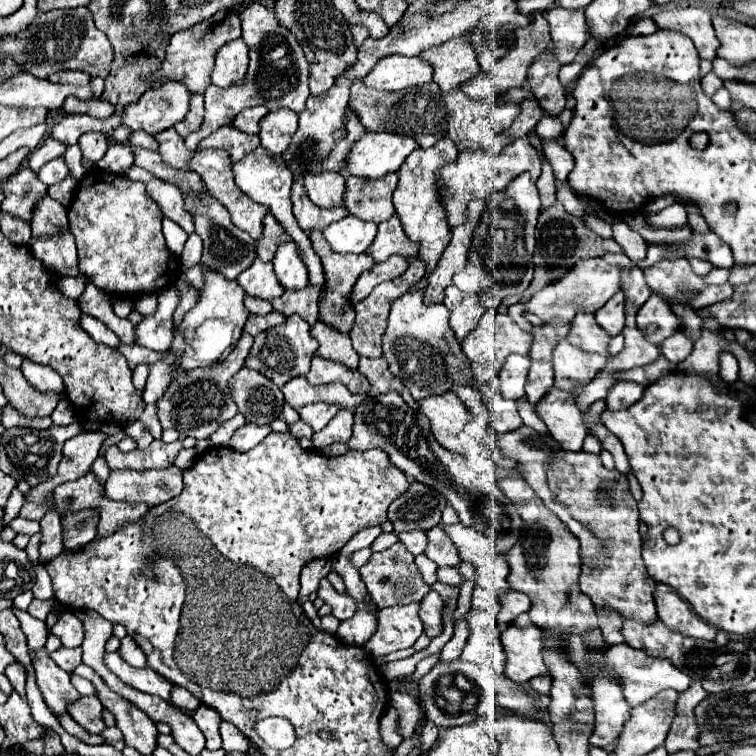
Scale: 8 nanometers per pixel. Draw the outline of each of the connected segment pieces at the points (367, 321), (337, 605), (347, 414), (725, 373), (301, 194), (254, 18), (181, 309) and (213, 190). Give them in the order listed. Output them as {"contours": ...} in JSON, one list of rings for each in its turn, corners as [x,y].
{"contours":[[[[416,257],[416,259],[410,261],[410,265],[408,265],[404,275],[400,275],[394,281],[386,281],[386,283],[374,287],[374,291],[366,299],[356,303],[356,323],[354,323],[352,331],[350,331],[350,339],[352,339],[352,347],[354,347],[354,351],[358,355],[364,355],[364,357],[380,357],[382,355],[382,341],[380,341],[380,337],[382,337],[382,333],[386,329],[386,319],[388,319],[388,313],[390,313],[390,303],[396,297],[400,297],[402,293],[410,291],[422,277],[424,277],[424,263],[422,263],[422,259]]],[[[322,579],[322,581],[320,581],[318,597],[322,597],[324,603],[328,603],[328,605],[332,607],[332,613],[334,613],[338,619],[350,619],[350,617],[354,615],[354,611],[356,611],[354,599],[350,599],[350,595],[340,595],[340,593],[336,593],[328,579]]],[[[342,409],[322,431],[312,435],[312,443],[316,449],[322,449],[332,443],[346,443],[352,435],[352,411]]],[[[722,352],[719,357],[719,374],[728,384],[733,384],[739,379],[739,367],[736,357],[730,352]]],[[[294,183],[292,185],[292,205],[294,205],[294,217],[298,221],[298,225],[302,227],[302,231],[322,231],[326,225],[330,225],[332,221],[342,219],[344,215],[348,215],[344,211],[344,207],[336,207],[336,209],[322,209],[318,205],[314,205],[310,201],[310,197],[306,195],[306,189],[302,183]]],[[[254,1],[240,11],[240,21],[242,21],[242,39],[250,49],[250,67],[248,67],[246,83],[230,85],[228,89],[210,85],[206,89],[206,93],[204,93],[206,113],[204,113],[202,127],[184,137],[186,147],[192,151],[198,147],[202,137],[210,135],[212,131],[216,131],[222,125],[230,125],[232,119],[246,107],[264,105],[270,111],[276,111],[278,107],[288,107],[288,109],[300,113],[304,109],[304,101],[310,95],[310,91],[308,91],[310,65],[306,63],[302,47],[298,45],[294,35],[278,23],[274,9],[268,9],[262,3]]],[[[192,289],[182,291],[180,297],[182,297],[182,301],[180,301],[178,309],[174,311],[174,325],[178,325],[178,323],[182,321],[182,317],[184,317],[184,315],[186,315],[194,305],[196,305],[196,293],[194,293]]],[[[198,147],[196,153],[194,153],[192,159],[190,159],[190,169],[196,171],[196,173],[204,179],[204,183],[206,183],[210,195],[214,195],[214,199],[218,199],[218,201],[228,209],[228,213],[230,213],[234,225],[236,225],[238,229],[246,231],[250,237],[260,239],[260,235],[262,235],[262,219],[264,219],[264,215],[268,213],[268,209],[262,207],[262,205],[258,205],[258,203],[254,203],[254,201],[234,183],[234,173],[232,173],[232,159],[230,159],[230,155],[226,155],[226,151],[202,149],[202,147]]]]}

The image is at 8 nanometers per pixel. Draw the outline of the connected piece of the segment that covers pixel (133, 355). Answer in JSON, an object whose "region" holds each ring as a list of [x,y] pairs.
{"region":[[[122,345],[120,353],[128,357],[128,365],[134,369],[140,363],[156,363],[156,359],[166,359],[168,353],[158,353],[158,351],[150,351],[146,347],[140,345]]]}

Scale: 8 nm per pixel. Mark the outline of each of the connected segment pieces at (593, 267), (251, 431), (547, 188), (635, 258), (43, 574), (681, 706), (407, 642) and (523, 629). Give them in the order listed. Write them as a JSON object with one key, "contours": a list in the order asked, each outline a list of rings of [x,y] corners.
{"contours":[[[[586,259],[584,263],[586,263],[586,273],[578,275],[578,273],[574,273],[576,267],[570,269],[566,275],[562,275],[562,279],[542,287],[528,301],[520,301],[520,303],[512,305],[510,307],[510,315],[516,317],[522,311],[530,311],[530,313],[538,315],[542,321],[550,321],[554,317],[560,317],[564,321],[572,321],[576,311],[594,313],[596,309],[600,309],[620,289],[622,271],[616,265],[608,265],[604,259]]],[[[246,423],[234,433],[234,439],[230,441],[230,447],[236,451],[248,451],[256,447],[266,435],[270,433],[270,425],[250,425]]],[[[544,161],[542,173],[540,173],[536,185],[538,185],[538,191],[540,191],[542,205],[544,205],[544,207],[550,207],[550,205],[556,201],[556,195],[554,195],[554,193],[556,193],[556,177],[554,177],[552,167],[550,167],[548,161]]],[[[624,219],[622,221],[616,221],[612,225],[612,237],[614,241],[618,243],[624,249],[624,253],[630,257],[630,260],[634,263],[644,259],[646,257],[646,249],[648,249],[648,243],[642,239],[642,235],[638,231],[634,231]]],[[[38,563],[36,567],[36,583],[32,587],[32,593],[36,599],[52,599],[54,597],[54,591],[52,591],[52,579],[46,571],[46,567],[42,563]]],[[[692,681],[692,685],[680,693],[676,703],[676,719],[664,743],[668,749],[668,755],[682,749],[696,751],[700,747],[700,727],[696,723],[694,707],[706,697],[708,697],[708,691],[698,681]]],[[[420,603],[394,605],[380,609],[378,629],[364,645],[372,657],[388,655],[400,649],[408,649],[422,633],[422,621],[418,617]]],[[[528,613],[518,615],[514,623],[502,633],[502,645],[506,651],[506,675],[516,683],[526,683],[538,675],[548,675],[544,663],[544,639],[542,629],[536,627]]]]}

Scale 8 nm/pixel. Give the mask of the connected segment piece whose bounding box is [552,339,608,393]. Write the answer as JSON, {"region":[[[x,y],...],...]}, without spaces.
{"region":[[[562,339],[554,347],[554,353],[552,353],[554,385],[558,389],[572,393],[574,383],[586,383],[586,381],[594,379],[596,371],[600,371],[606,365],[606,361],[608,361],[608,357],[578,351],[578,347],[574,347],[566,339]]]}

